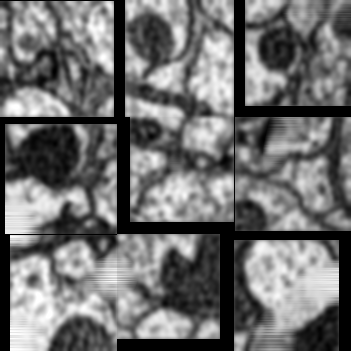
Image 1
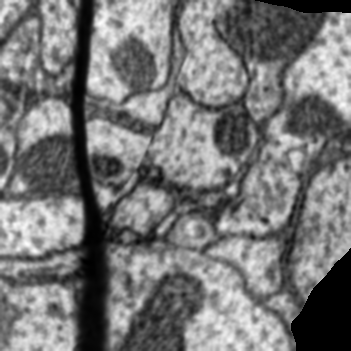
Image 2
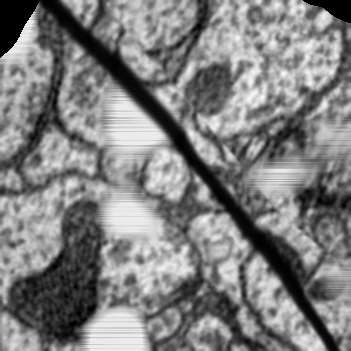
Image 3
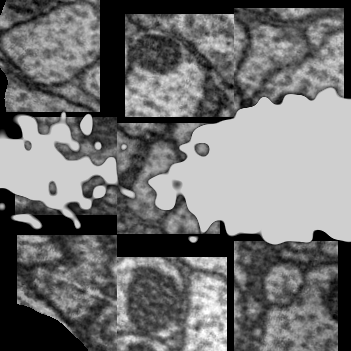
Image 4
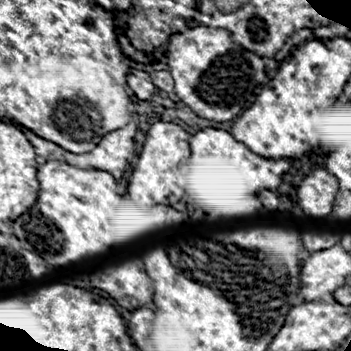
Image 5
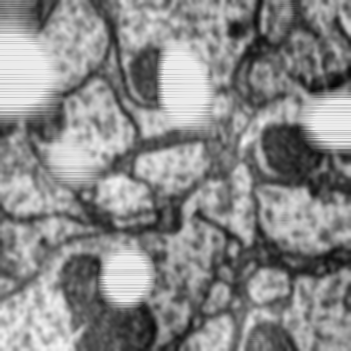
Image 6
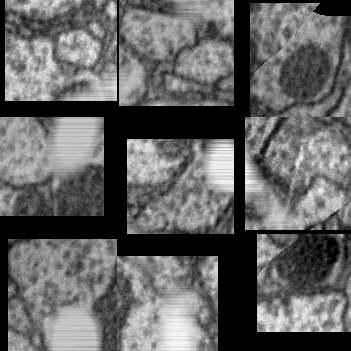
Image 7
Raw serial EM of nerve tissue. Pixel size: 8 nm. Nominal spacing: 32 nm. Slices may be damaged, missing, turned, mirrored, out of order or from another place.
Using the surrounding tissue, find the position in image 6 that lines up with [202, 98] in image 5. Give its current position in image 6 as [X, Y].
[264, 143]

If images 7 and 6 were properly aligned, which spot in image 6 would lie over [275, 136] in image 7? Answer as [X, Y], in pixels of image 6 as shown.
[341, 34]

